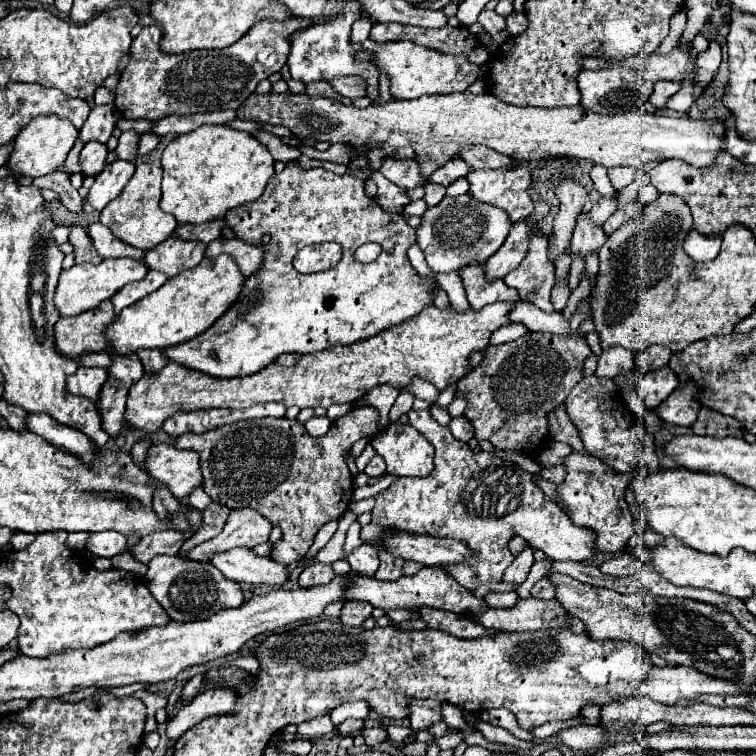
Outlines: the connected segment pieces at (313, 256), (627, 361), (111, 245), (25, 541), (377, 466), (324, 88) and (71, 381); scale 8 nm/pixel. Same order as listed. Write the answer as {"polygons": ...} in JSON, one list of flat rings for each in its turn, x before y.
{"polygons":[[[324,242,304,246,294,256,294,268,303,274,328,270,341,259,342,248,335,242]],[[614,346,604,350,598,356,598,366,596,366,596,376,600,378,616,378,622,372,628,372,634,368,634,356,632,352,624,350,622,346]],[[90,222,88,224,88,236,90,236,94,248,98,250,98,254,102,258,116,258,116,256,132,256,132,258,138,258,138,260,144,258,144,252,142,250,132,248,130,244,124,244,122,240,118,240,100,222]],[[15,531,10,544,12,545,14,550,22,550,26,546,28,546,28,544,31,544,36,539,36,536,38,536,38,534]],[[374,456,368,464,366,464,366,470,364,470,370,478,378,478,378,476,382,476,382,474,386,474,386,464,384,464,384,460,380,458,380,456]],[[308,82,306,88,304,88,304,92,308,96,324,96,324,98,338,98,340,96,340,94,336,94,332,90,332,86,328,82]],[[80,366,74,374,70,374,66,378,66,390,76,396,90,398,94,402,98,398,100,386,106,382,106,378,108,378,108,372,104,368]]]}

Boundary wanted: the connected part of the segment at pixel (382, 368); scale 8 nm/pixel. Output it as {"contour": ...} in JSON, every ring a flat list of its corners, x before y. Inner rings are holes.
{"contour":[[496,302,480,310,460,312,452,304,444,310,428,304,420,314,408,318,400,326,382,330,374,338,354,342,350,346,330,346,324,352,304,354,294,366,286,368,276,362,268,364,260,372,246,378,214,378,196,370,186,370,176,362,168,362,158,372,146,372,128,392,126,400,126,422,130,428,144,434,162,430,166,418,174,412,192,412,204,408,230,408,242,410,256,404,280,402,284,406,314,408,332,406,344,402,356,402,370,388,390,384,404,390,414,376,426,378,438,390,464,378,470,366,472,352,484,352,490,346,494,330,510,324,508,314,516,302]]}

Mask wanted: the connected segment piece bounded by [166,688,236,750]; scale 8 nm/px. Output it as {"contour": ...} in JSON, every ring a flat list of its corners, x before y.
{"contour":[[206,690,204,694,198,694,188,706,178,710,176,718,166,724,166,736,170,750,180,734,184,734,190,726,202,722,202,718,208,718,212,714,222,714,226,710,232,710,236,702,236,694,232,690]]}

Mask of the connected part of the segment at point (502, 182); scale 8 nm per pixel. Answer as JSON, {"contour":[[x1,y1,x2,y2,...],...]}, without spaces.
{"contour":[[526,162,518,164,516,168,502,168,502,170,472,170,466,178,470,182,468,194,476,198,478,202,502,208,512,222,518,222,522,218,528,218,534,210,532,198,528,194,530,188,530,170,526,168]]}

